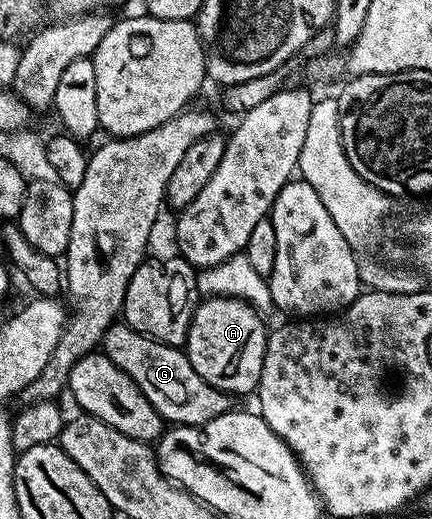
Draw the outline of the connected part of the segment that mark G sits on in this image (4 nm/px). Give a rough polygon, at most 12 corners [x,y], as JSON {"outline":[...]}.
{"outline":[[114,322],[103,352],[162,421],[203,426],[230,411],[180,347]]}

